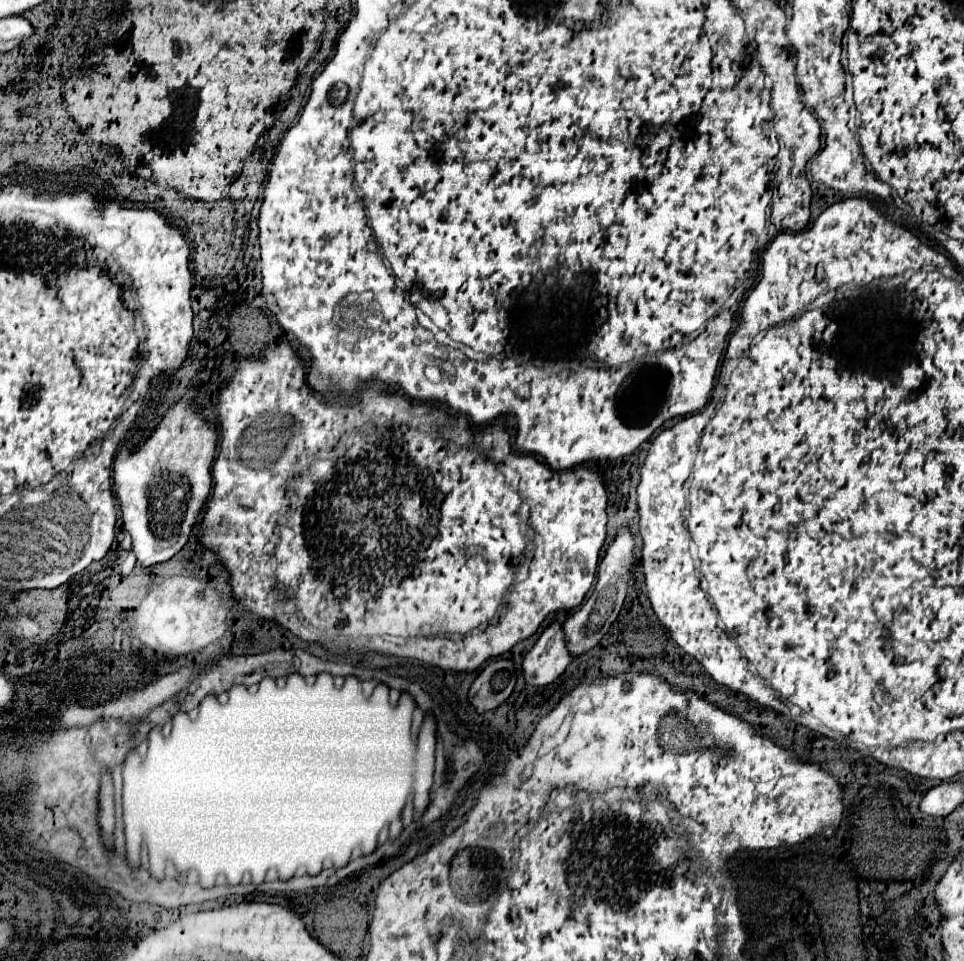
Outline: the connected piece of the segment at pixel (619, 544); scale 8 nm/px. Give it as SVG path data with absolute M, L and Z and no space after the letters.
M626 525L626 527L622 527L618 531L618 537L612 541L612 545L606 551L604 561L600 563L598 583L594 585L592 595L562 625L562 631L564 631L564 637L566 637L566 647L568 647L568 653L572 655L572 659L576 659L582 653L594 649L600 643L600 639L606 635L610 625L616 621L616 617L618 617L618 613L622 609L624 597L626 597L628 583L632 579L632 573L630 573L630 569L634 565L632 551L634 551L634 535L632 535L632 529Z

